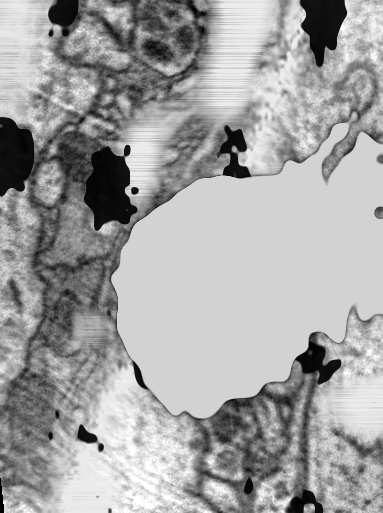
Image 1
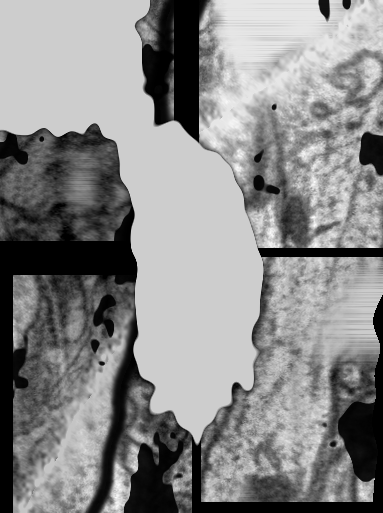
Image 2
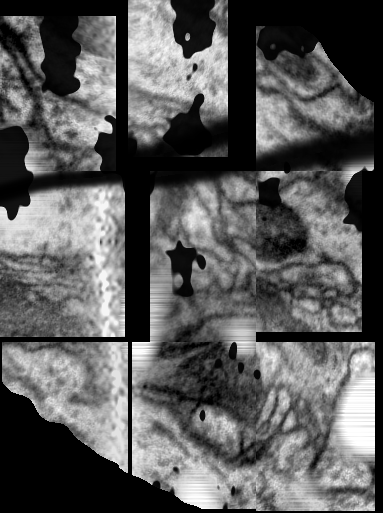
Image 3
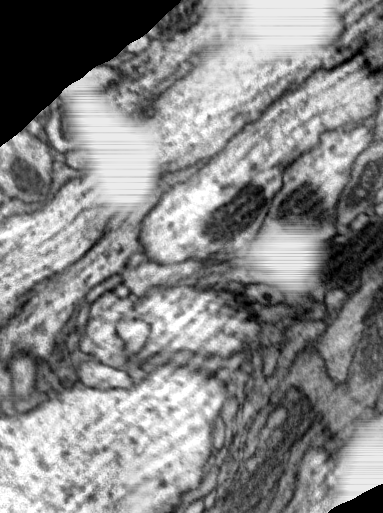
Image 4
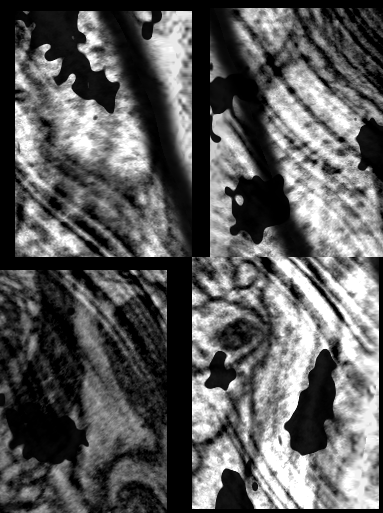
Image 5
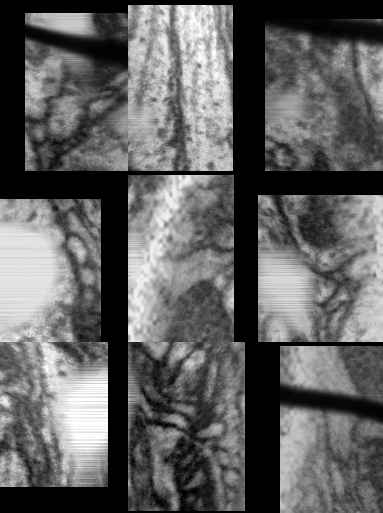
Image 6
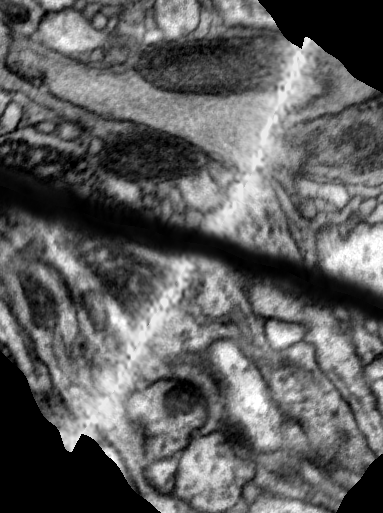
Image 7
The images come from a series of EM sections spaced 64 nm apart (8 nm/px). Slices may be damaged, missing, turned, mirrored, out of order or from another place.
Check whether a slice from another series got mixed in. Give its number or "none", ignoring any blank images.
none

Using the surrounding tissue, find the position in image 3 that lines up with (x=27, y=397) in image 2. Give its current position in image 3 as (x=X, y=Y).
(x=0, y=298)

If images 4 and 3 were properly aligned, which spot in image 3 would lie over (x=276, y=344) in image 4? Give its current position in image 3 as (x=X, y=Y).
(x=155, y=266)

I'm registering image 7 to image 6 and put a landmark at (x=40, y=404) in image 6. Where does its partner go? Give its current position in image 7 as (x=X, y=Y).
(x=230, y=418)

